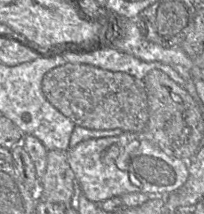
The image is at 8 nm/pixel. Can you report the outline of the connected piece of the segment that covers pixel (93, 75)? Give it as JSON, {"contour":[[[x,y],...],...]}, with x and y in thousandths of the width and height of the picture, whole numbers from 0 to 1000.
{"contour":[[[324,294],[221,341],[206,425],[275,509],[368,584],[412,598],[696,621],[725,575],[706,379],[613,336],[544,336],[436,299]]]}

